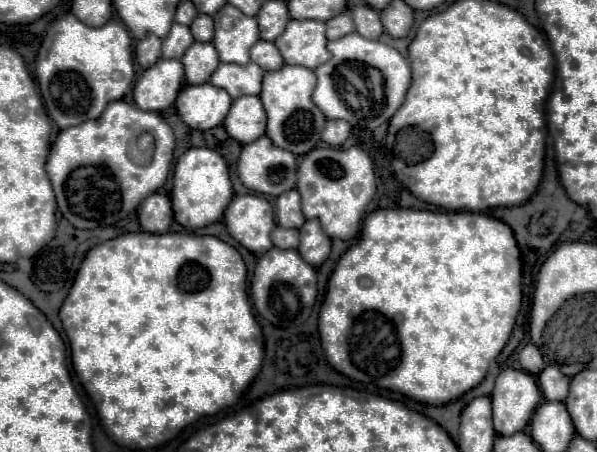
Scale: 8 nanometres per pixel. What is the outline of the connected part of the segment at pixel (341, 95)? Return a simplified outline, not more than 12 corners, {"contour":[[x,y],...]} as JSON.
{"contour":[[359,33],[315,69],[323,115],[377,129],[411,85],[407,59]]}

